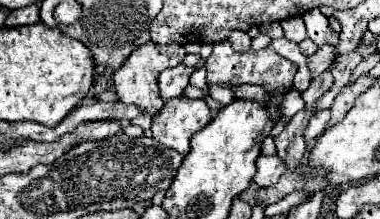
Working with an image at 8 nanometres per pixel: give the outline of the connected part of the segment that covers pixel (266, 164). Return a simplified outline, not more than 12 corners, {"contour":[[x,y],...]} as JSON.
{"contour":[[260,155],[252,181],[272,187],[286,171],[278,155]]}

